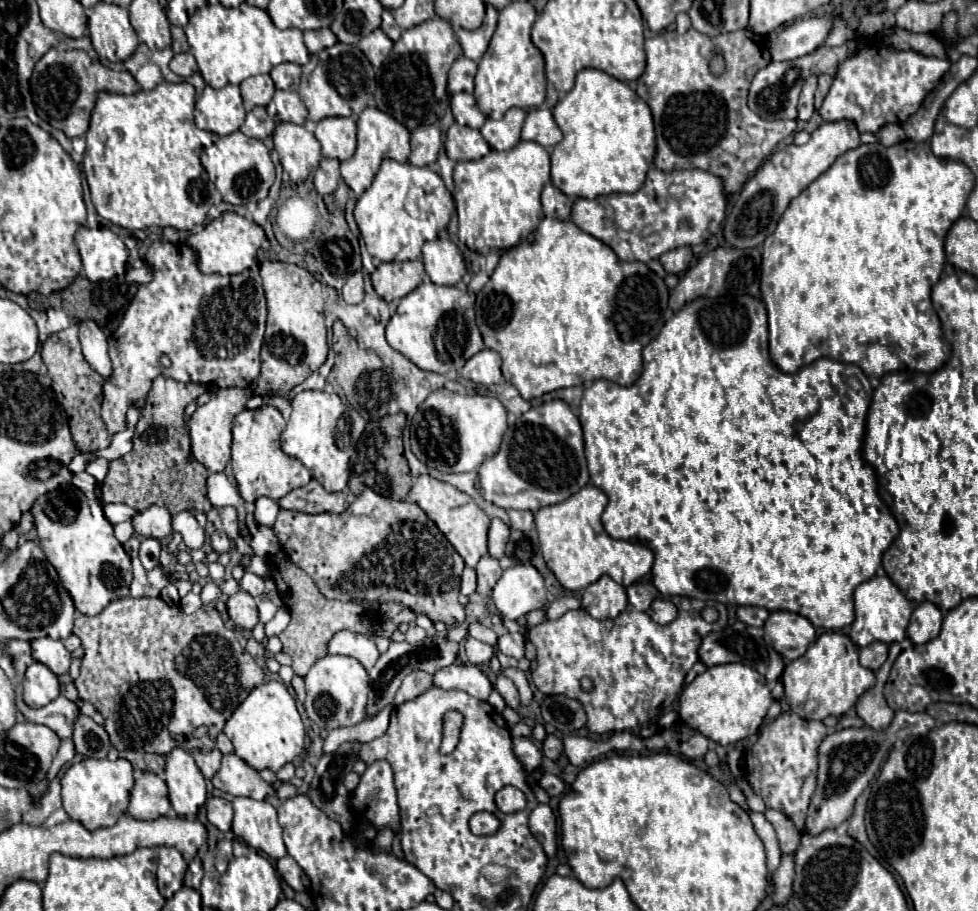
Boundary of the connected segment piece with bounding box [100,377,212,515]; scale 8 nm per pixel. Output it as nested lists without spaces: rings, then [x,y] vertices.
[[[156,377],[148,393],[146,405],[140,413],[134,431],[134,449],[110,463],[110,471],[100,485],[104,503],[124,503],[136,511],[148,509],[150,505],[164,505],[172,515],[180,511],[202,511],[206,513],[212,505],[206,497],[208,471],[200,463],[190,463],[190,435],[184,425],[184,409],[204,389],[168,379]]]

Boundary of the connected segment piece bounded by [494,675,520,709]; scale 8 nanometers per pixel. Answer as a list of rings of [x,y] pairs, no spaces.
[[[498,675],[496,677],[496,691],[504,697],[504,701],[506,701],[506,705],[510,707],[510,709],[518,709],[518,705],[520,705],[520,697],[518,697],[518,689],[516,689],[516,685],[508,679],[508,677],[504,677],[504,675]]]

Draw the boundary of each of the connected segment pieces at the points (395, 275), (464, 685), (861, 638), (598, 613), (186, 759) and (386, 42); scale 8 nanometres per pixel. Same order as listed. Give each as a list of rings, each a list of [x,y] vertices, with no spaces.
[[[404,261],[404,263],[380,263],[372,273],[372,285],[384,301],[394,301],[406,297],[414,291],[424,279],[422,261]]]
[[[450,665],[440,669],[434,675],[434,685],[442,689],[462,689],[480,701],[488,701],[494,689],[486,673],[476,665]]]
[[[876,575],[870,581],[858,585],[854,591],[854,603],[856,603],[856,619],[850,627],[850,639],[858,647],[866,647],[874,641],[890,645],[906,637],[906,627],[912,615],[912,603],[900,593],[900,589],[886,575]]]
[[[608,575],[588,585],[582,595],[582,609],[586,609],[594,619],[618,617],[624,611],[626,603],[626,589],[612,581]]]
[[[172,749],[166,757],[166,785],[174,811],[180,817],[194,819],[206,803],[206,781],[186,749]]]
[[[374,29],[370,35],[366,35],[364,39],[360,39],[360,43],[358,43],[358,47],[362,49],[362,53],[368,57],[368,61],[374,67],[382,65],[382,61],[392,51],[392,45],[394,45],[392,39],[382,29]]]

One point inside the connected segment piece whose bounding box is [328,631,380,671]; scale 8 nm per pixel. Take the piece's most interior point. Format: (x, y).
(349, 643)

